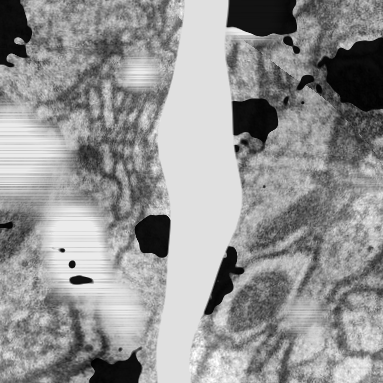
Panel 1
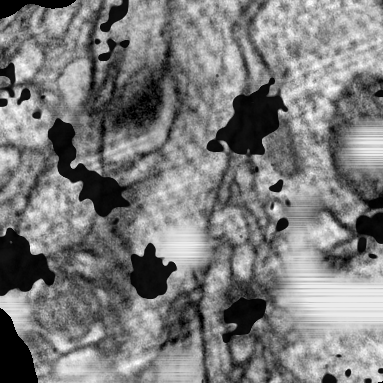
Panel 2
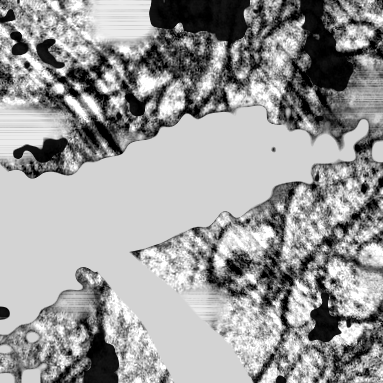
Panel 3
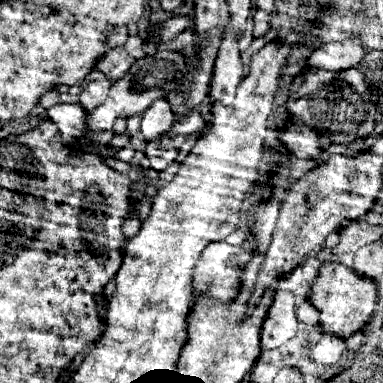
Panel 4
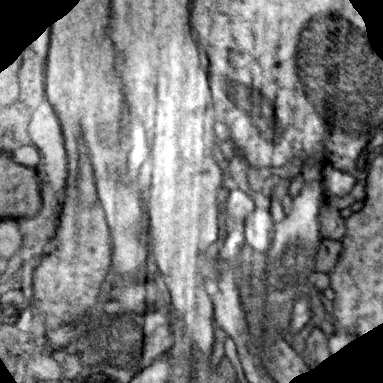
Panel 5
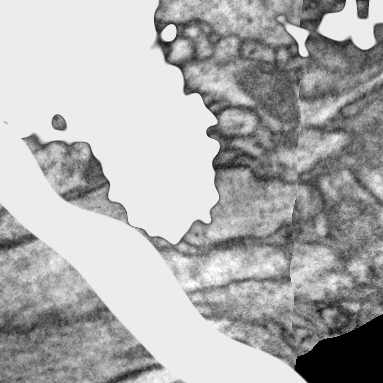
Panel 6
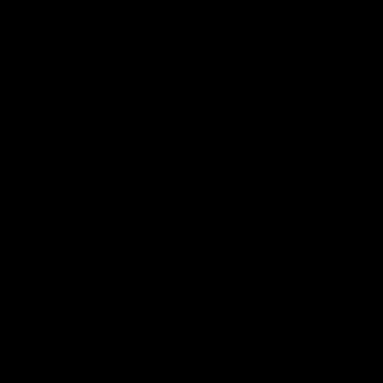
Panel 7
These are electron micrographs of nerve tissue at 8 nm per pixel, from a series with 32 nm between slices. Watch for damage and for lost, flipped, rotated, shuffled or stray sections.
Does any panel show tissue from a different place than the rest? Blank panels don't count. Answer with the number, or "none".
none

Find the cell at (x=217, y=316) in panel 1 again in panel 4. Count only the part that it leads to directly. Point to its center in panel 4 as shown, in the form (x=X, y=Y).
(x=214, y=276)

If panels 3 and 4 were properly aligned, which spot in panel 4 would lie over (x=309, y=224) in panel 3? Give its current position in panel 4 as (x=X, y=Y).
(x=301, y=234)

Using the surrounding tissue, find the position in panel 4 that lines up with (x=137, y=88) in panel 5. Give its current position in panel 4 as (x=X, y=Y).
(x=179, y=308)

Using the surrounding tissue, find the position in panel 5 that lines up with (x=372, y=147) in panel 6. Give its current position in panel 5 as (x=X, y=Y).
(x=194, y=370)

